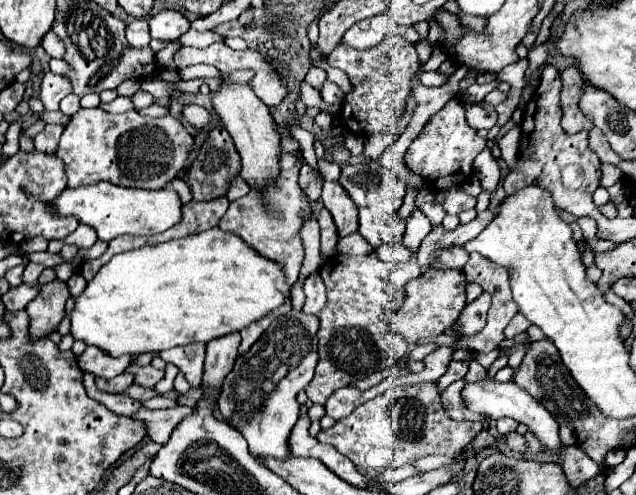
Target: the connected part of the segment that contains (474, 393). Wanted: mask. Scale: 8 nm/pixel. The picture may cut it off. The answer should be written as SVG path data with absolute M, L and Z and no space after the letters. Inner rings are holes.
M486 378L484 382L478 382L478 384L468 382L466 388L462 390L462 398L466 400L466 406L474 412L486 412L494 420L498 420L502 416L510 416L510 418L526 424L526 428L540 440L544 452L558 454L564 448L560 434L558 434L558 422L550 416L550 412L536 398L532 398L526 390L518 390L518 386L514 382L500 384L492 378Z

